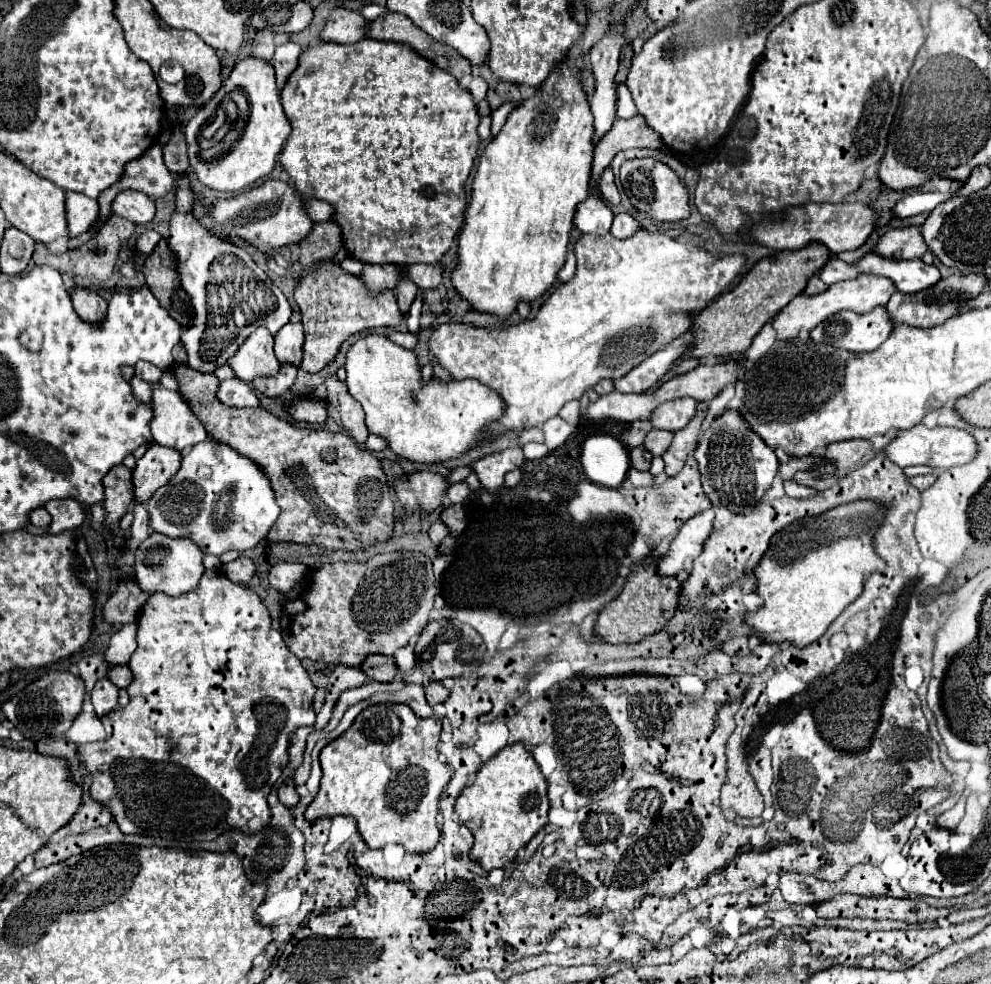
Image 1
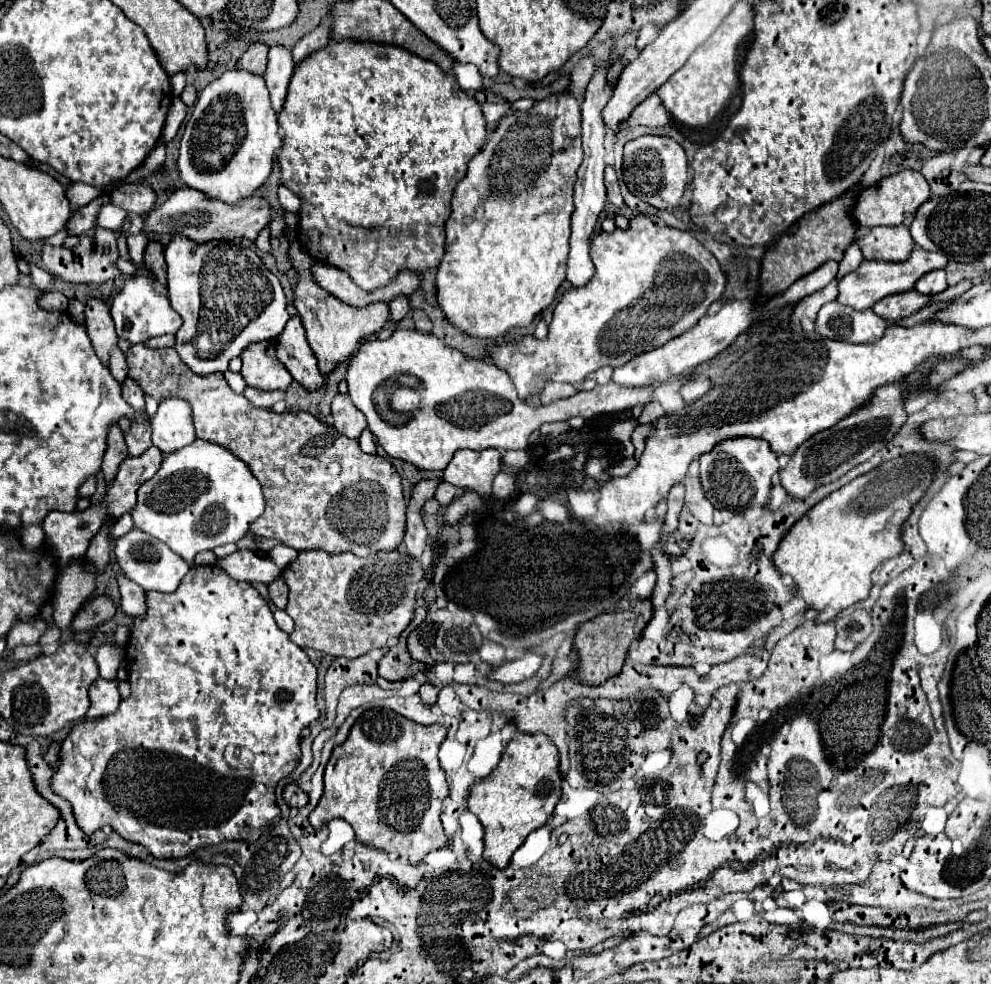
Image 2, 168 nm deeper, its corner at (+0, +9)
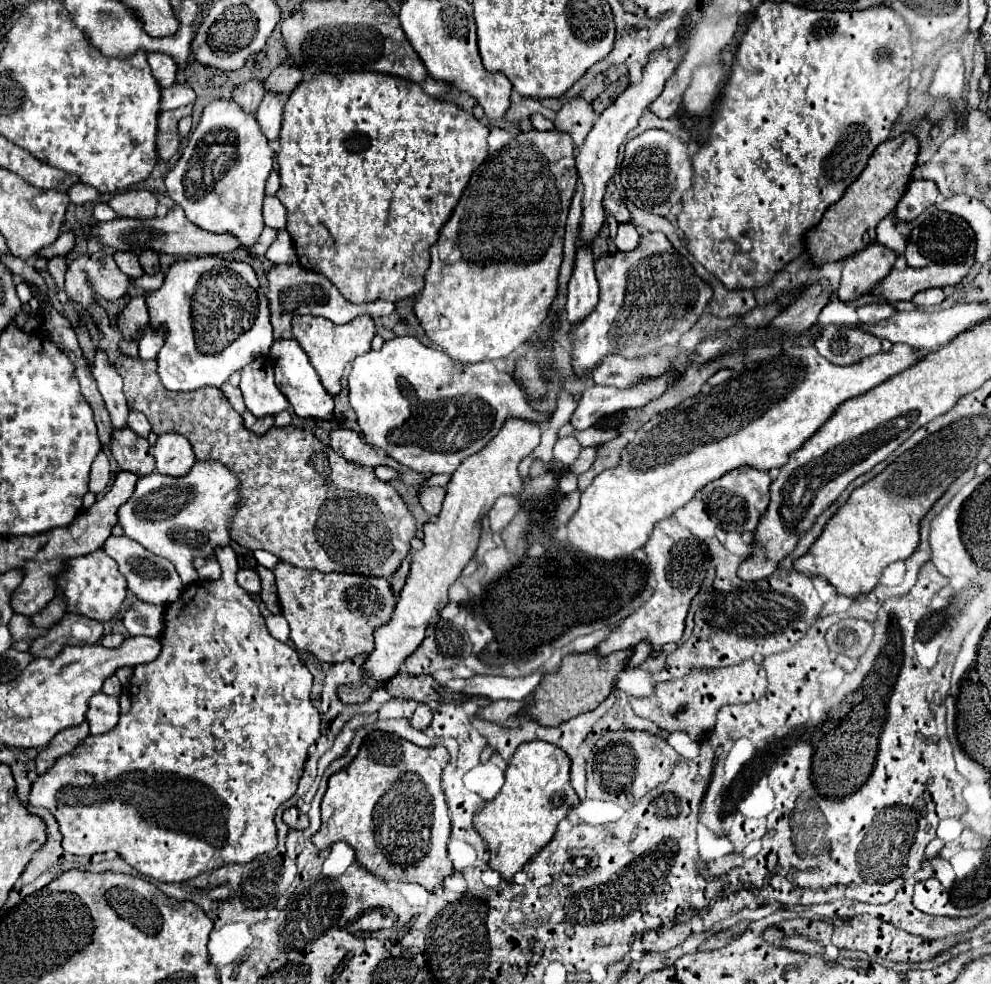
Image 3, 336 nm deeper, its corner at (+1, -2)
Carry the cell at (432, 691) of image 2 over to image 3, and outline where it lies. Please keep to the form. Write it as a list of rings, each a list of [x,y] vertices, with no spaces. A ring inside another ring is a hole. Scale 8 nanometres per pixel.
[[[421,703],[421,705],[415,709],[413,717],[411,717],[411,725],[413,725],[415,729],[421,729],[421,731],[423,731],[423,729],[427,729],[427,727],[429,727],[431,719],[433,719],[433,713],[431,713],[429,705]]]

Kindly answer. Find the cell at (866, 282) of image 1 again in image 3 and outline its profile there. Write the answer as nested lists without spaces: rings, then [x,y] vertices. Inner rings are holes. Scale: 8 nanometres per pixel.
[[[953,263],[953,265],[927,265],[923,269],[905,267],[903,271],[893,269],[875,293],[883,295],[889,301],[911,301],[915,293],[931,289],[931,287],[947,287],[959,285],[963,277],[969,273],[969,265]]]

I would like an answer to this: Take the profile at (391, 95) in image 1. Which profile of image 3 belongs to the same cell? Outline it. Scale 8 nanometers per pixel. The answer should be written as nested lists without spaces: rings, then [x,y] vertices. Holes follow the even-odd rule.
[[[341,73],[317,75],[307,83],[299,83],[283,107],[283,123],[279,133],[281,149],[277,153],[281,187],[275,193],[275,197],[287,209],[287,231],[293,237],[299,265],[325,275],[351,303],[367,303],[377,299],[397,303],[405,297],[419,295],[423,289],[423,275],[429,269],[429,247],[437,241],[443,223],[453,213],[453,207],[467,187],[473,171],[487,159],[487,135],[489,129],[479,119],[465,113],[453,103],[425,95],[417,83],[409,83],[401,77],[383,73]]]

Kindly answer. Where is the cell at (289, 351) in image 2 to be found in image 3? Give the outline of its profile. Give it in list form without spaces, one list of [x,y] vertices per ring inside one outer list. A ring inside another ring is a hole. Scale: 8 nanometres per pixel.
[[[283,339],[273,343],[271,347],[271,359],[275,363],[275,383],[281,389],[281,393],[287,397],[291,403],[293,411],[301,419],[321,419],[321,421],[331,421],[335,419],[333,415],[333,397],[323,389],[317,371],[313,371],[313,365],[309,363],[305,351],[299,347],[295,339]]]

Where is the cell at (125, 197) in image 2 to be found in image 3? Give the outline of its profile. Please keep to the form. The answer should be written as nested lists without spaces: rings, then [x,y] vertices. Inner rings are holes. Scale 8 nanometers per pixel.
[[[137,189],[137,191],[127,191],[111,197],[109,205],[119,217],[149,219],[149,217],[155,217],[157,197],[147,189]]]

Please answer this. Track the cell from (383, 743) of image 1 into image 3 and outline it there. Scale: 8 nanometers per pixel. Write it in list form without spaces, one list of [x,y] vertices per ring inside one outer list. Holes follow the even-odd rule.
[[[383,731],[367,735],[353,763],[345,771],[329,777],[327,791],[321,801],[321,829],[313,837],[313,845],[317,849],[327,849],[337,841],[345,841],[355,849],[357,863],[367,867],[369,873],[385,881],[419,883],[427,891],[435,891],[443,885],[443,879],[455,873],[447,855],[451,821],[443,791],[439,787],[441,771],[447,763],[449,753],[445,747],[415,747],[405,739],[397,739],[397,735]]]

